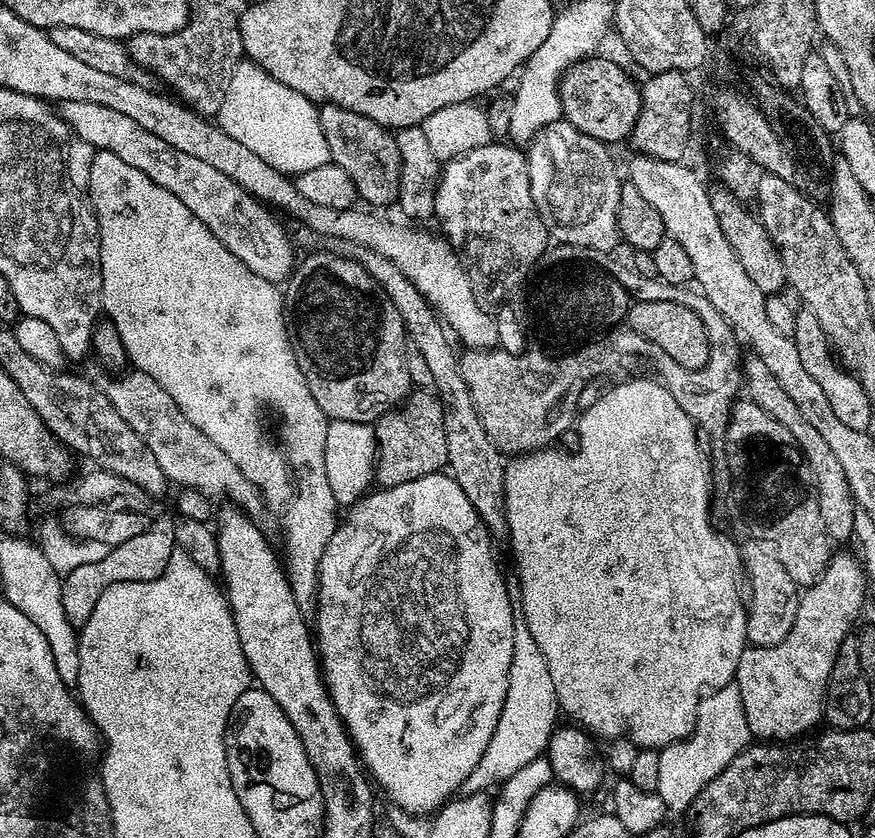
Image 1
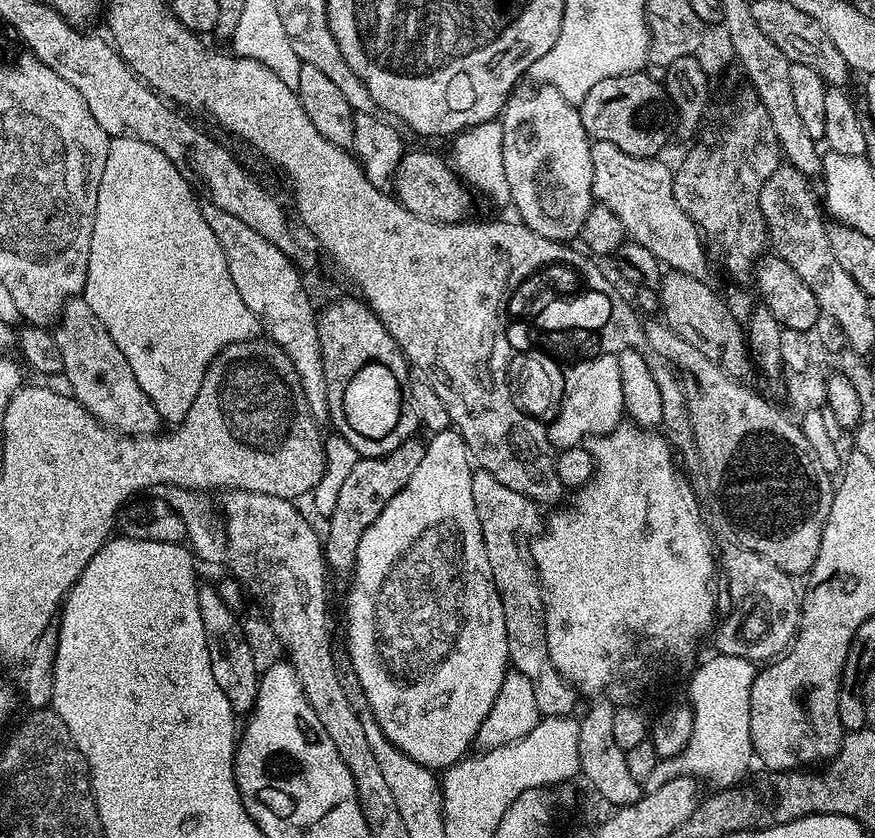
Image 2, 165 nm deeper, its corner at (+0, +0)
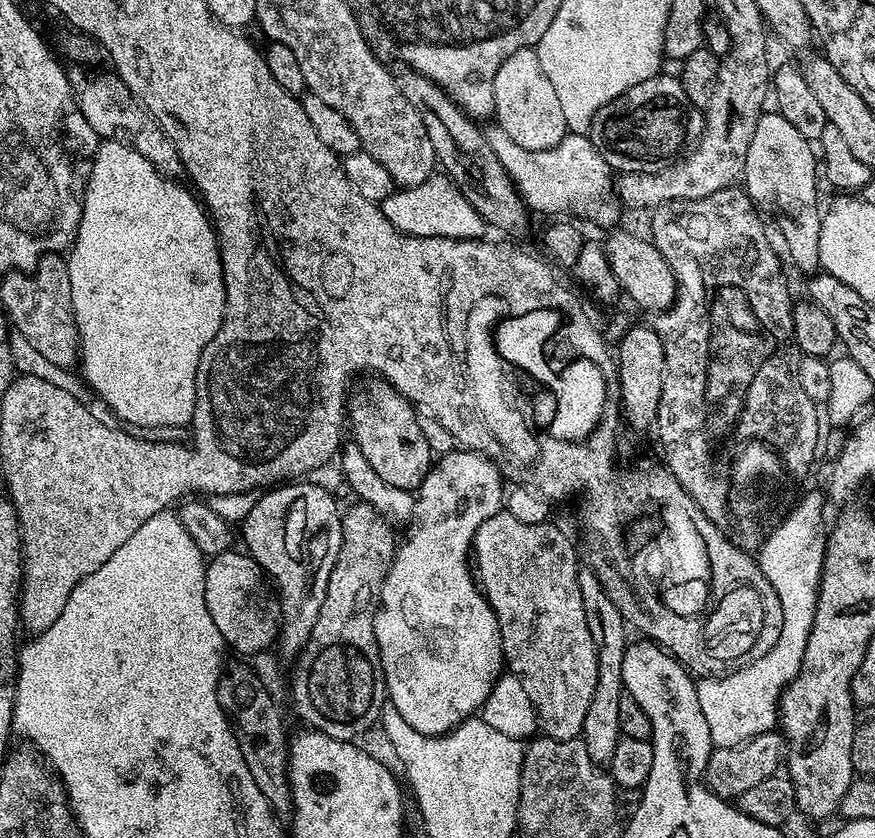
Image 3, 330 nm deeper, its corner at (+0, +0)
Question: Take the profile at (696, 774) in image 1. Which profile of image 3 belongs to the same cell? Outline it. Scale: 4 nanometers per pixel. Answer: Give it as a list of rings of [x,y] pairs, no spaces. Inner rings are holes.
[[[823,491],[808,492],[789,512],[788,517],[777,523],[772,540],[767,548],[758,553],[758,563],[762,574],[778,594],[778,602],[782,606],[782,630],[778,634],[778,642],[762,658],[744,668],[737,668],[723,676],[705,676],[696,680],[698,702],[702,706],[702,715],[706,718],[706,726],[710,726],[710,738],[715,747],[734,746],[744,740],[754,738],[763,732],[773,731],[778,724],[780,696],[790,681],[798,674],[806,654],[806,642],[810,642],[810,630],[814,626],[814,614],[818,606],[820,593],[820,575],[824,569],[824,549],[828,546],[830,521],[833,519],[833,505]]]

